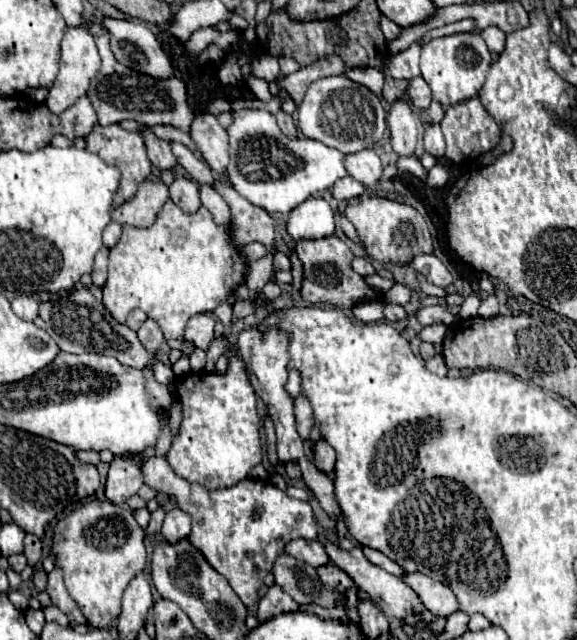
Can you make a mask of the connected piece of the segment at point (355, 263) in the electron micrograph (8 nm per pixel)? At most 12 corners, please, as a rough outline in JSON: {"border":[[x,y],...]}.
{"border":[[354,258],[352,268],[360,276],[374,276],[376,268],[366,258]]}

